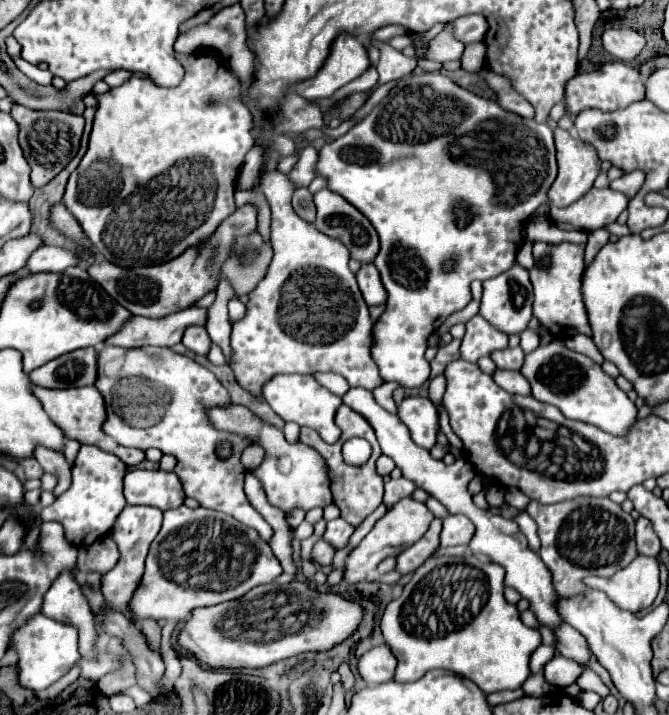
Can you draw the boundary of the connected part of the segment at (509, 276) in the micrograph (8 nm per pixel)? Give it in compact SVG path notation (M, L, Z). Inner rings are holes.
M515 264L513 268L509 268L507 272L485 280L483 282L483 298L481 298L481 308L479 308L479 316L483 316L495 330L511 336L511 334L521 334L533 312L533 288L529 282L529 272L525 268L521 268L519 264Z

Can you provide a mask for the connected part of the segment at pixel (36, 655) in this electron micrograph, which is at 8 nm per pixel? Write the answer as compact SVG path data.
M43 614L31 616L23 626L19 626L9 640L9 650L17 654L17 678L27 690L43 690L67 674L73 664L81 658L77 650L77 630L69 624L49 620Z

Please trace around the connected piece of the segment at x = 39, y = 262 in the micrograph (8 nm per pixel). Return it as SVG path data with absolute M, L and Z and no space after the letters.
M39 246L29 256L25 268L29 272L63 272L65 268L75 264L77 264L77 252L55 246Z

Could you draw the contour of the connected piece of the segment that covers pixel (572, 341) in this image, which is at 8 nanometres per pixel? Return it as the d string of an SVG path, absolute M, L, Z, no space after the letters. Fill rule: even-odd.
M575 334L575 336L567 338L567 340L565 340L565 344L569 344L569 348L573 348L573 350L577 350L577 352L585 354L585 356L589 356L589 358L591 358L591 360L595 360L597 364L603 364L603 360L605 360L605 358L601 356L599 348L595 346L595 342L593 342L593 338L591 338L591 336Z

